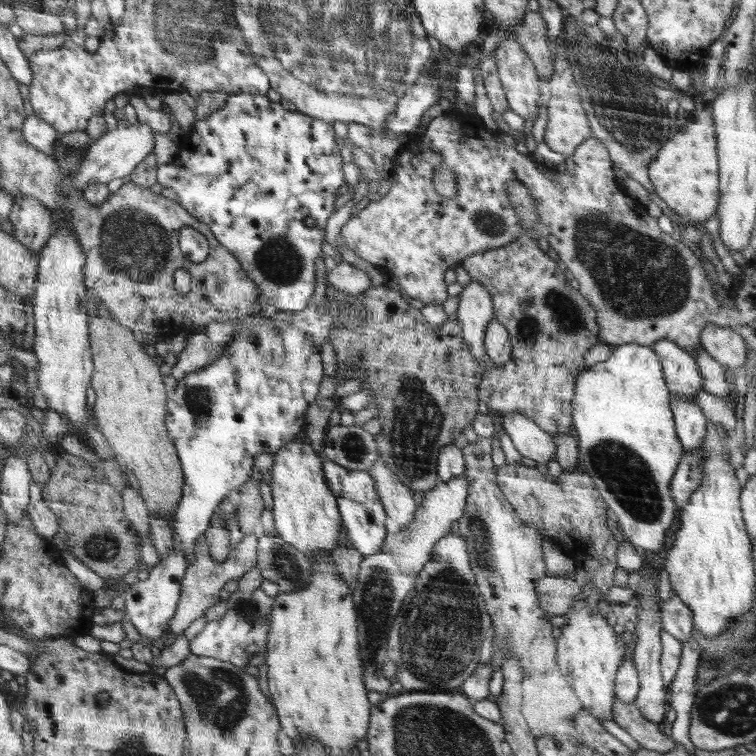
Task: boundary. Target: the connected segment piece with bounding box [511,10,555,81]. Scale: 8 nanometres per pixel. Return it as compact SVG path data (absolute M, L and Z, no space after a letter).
M528 10L524 22L511 29L524 50L531 56L532 62L536 63L540 78L549 81L550 76L554 74L555 62L552 61L552 52L548 48L548 34L542 15Z

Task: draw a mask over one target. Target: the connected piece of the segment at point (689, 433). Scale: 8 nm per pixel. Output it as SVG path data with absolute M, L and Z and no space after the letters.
M672 395L671 411L674 412L675 426L678 428L684 450L693 451L700 448L706 436L708 421L700 406L691 398L676 399Z

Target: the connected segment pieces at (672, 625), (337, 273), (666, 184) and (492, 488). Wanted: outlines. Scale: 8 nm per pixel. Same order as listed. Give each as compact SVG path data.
M672 590L672 596L660 606L663 631L678 638L682 644L692 636L694 630L692 612L683 603Z
M345 260L328 271L326 280L327 284L332 285L332 287L353 295L363 293L366 289L372 287L370 275Z
M701 107L696 109L688 125L678 128L676 134L663 145L648 170L654 183L654 192L677 214L694 222L712 222L712 218L716 218L718 214L718 204L722 200L714 113Z
M478 437L478 440L472 443L468 443L467 446L462 448L462 454L466 462L466 471L462 476L466 476L470 482L470 492L467 496L466 502L466 512L458 520L458 534L462 538L467 540L469 547L469 552L472 558L472 567L475 572L476 579L479 582L480 596L484 598L485 610L488 615L491 616L492 628L494 628L494 637L492 638L492 646L494 646L494 653L492 654L492 673L500 668L500 662L506 661L508 656L516 658L524 670L524 678L539 677L540 674L545 674L556 666L556 661L558 660L558 642L554 642L552 638L552 628L554 625L551 623L551 614L547 611L544 611L542 604L539 602L539 593L538 593L538 582L540 578L547 576L547 563L544 556L542 556L542 536L540 536L540 531L528 526L527 523L523 521L515 510L515 507L511 505L511 502L508 502L506 495L501 490L497 482L497 470L494 468L493 460L491 458L492 454L492 438Z

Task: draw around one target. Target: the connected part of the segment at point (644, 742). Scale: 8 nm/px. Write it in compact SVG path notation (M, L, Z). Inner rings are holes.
M618 696L615 698L614 722L624 728L634 740L638 741L644 749L670 752L676 748L676 741L670 736L660 732L658 723L646 720L636 704L633 702L620 702Z

